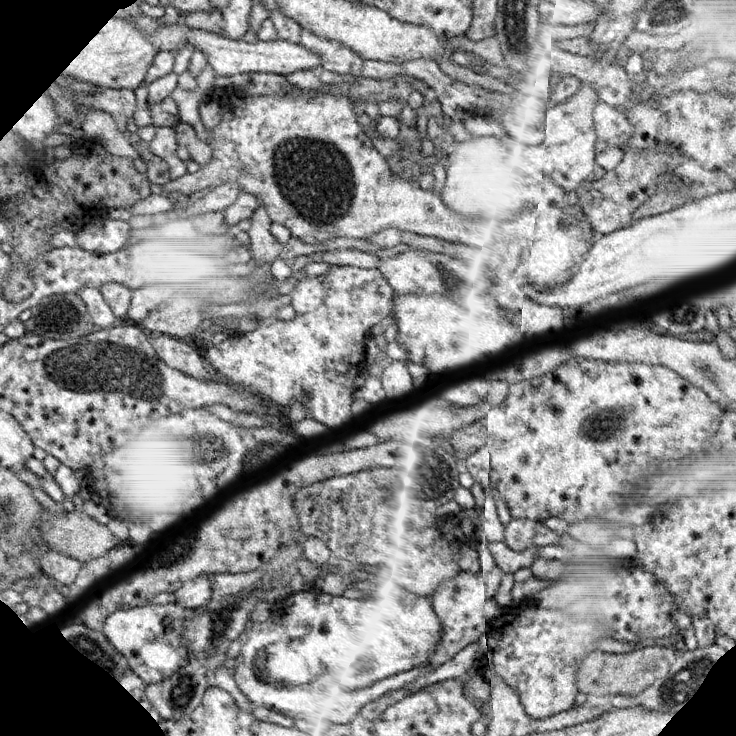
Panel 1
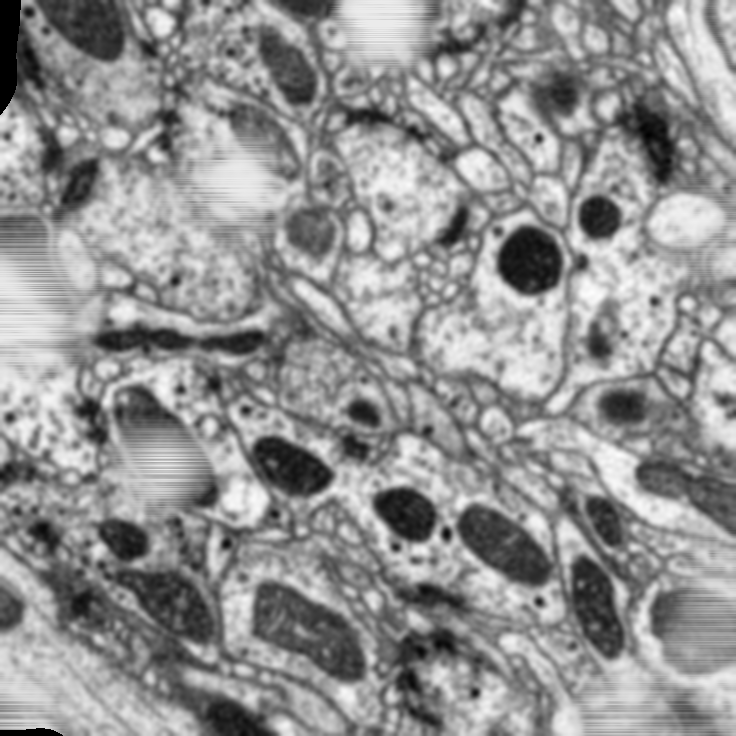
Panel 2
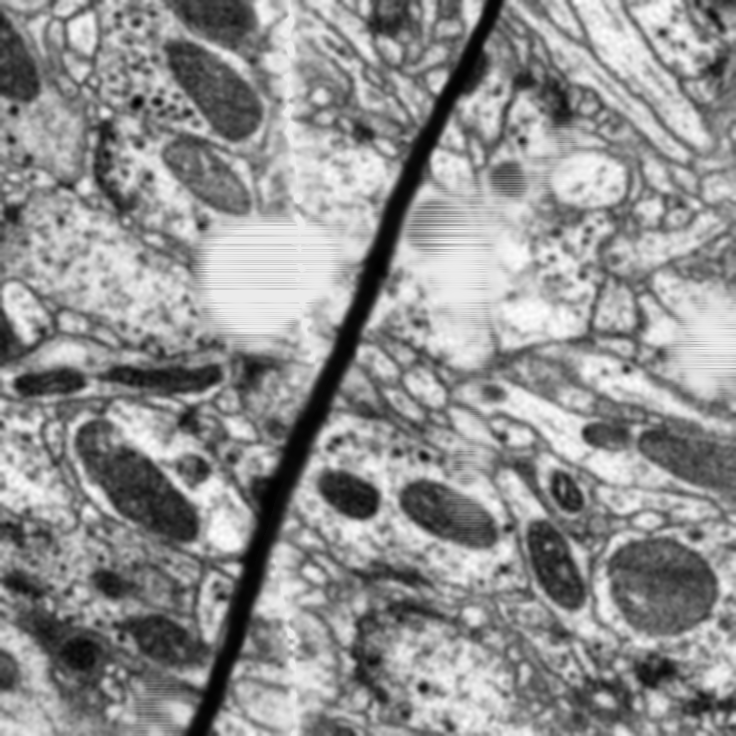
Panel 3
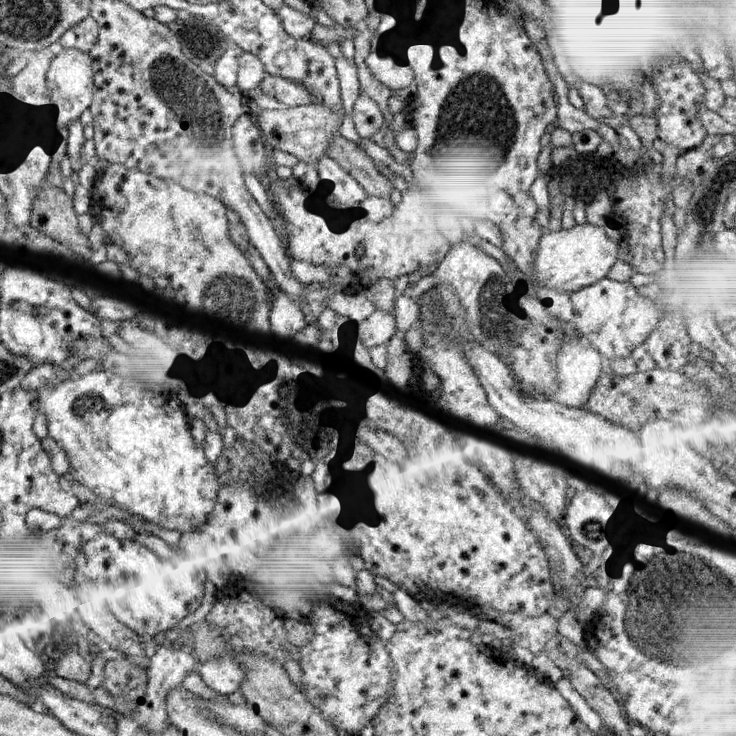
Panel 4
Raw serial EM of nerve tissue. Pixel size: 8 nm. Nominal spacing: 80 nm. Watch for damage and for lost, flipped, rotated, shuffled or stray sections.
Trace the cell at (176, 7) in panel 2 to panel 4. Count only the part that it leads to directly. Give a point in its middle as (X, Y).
(69, 81)

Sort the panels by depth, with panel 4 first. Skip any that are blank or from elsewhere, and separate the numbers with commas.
4, 1, 3, 2

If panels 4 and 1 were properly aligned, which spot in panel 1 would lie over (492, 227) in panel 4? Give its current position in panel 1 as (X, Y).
(396, 233)

